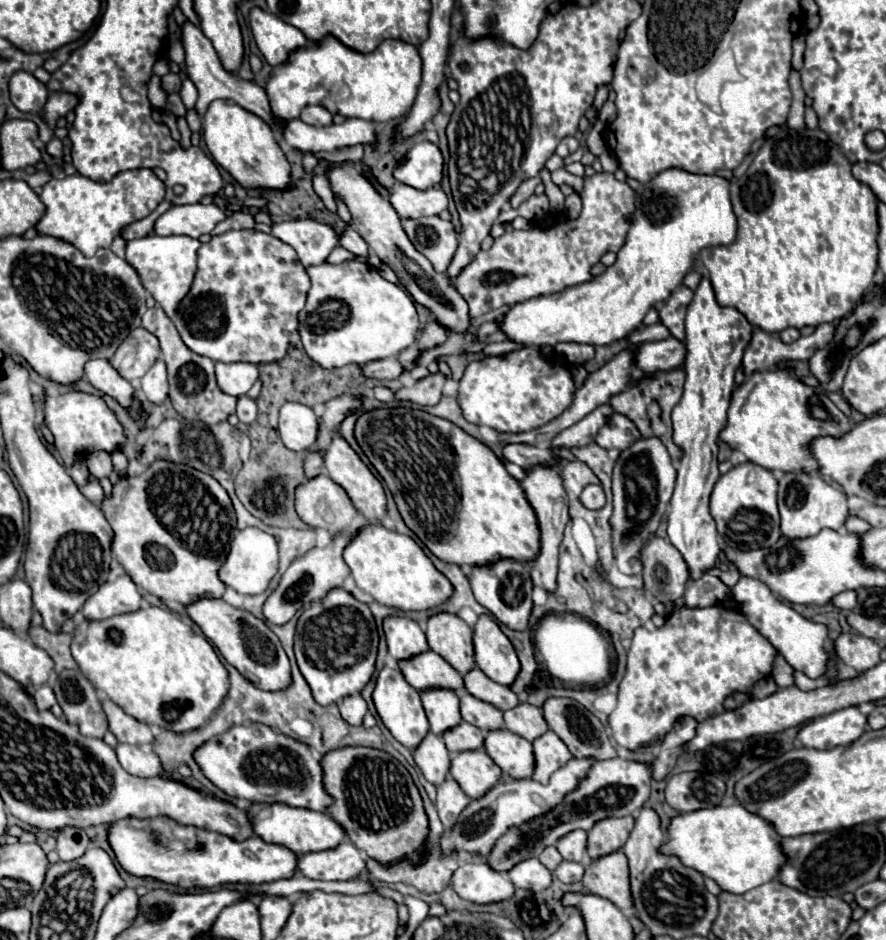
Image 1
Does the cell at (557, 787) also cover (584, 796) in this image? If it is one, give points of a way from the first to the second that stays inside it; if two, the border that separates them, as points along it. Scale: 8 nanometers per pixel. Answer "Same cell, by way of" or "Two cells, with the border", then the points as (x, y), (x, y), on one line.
Two cells, with the border (535, 820), (551, 812), (558, 804), (564, 801), (568, 794), (575, 792), (579, 788), (580, 782), (591, 771), (595, 761)

